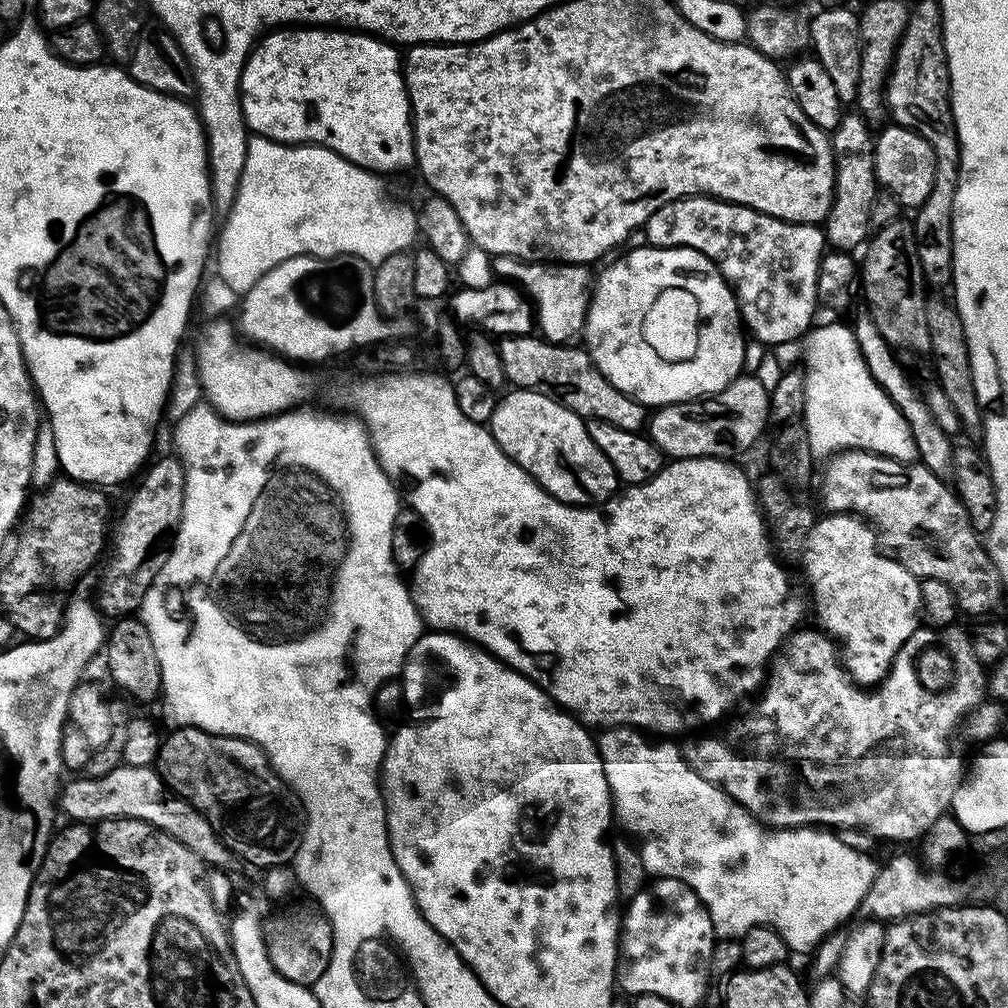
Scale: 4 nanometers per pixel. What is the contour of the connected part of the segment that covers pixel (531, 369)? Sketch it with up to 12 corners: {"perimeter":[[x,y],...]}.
{"perimeter":[[539,335],[499,341],[509,385],[640,432],[649,409],[592,355]]}

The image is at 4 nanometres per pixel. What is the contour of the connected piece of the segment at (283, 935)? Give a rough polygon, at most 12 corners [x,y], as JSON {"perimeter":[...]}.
{"perimeter":[[323,913],[269,915],[271,964],[305,986],[332,957],[332,924]]}

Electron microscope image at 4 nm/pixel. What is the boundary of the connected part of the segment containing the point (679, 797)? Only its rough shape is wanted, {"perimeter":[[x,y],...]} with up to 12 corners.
{"perimeter":[[599,737],[614,812],[717,937],[811,953],[878,871],[765,827],[672,738]]}

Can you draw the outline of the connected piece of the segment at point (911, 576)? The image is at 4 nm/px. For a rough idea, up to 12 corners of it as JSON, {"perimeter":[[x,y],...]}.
{"perimeter":[[855,513],[802,558],[823,629],[861,685],[920,627],[921,581]]}

